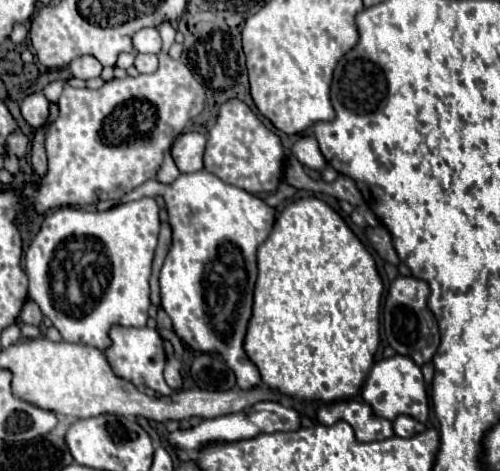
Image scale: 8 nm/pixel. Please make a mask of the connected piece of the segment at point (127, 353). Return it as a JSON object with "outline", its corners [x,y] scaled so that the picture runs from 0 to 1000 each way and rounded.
{"outline":[[[222,694],[218,703],[218,720],[222,720],[222,737],[214,737],[214,745],[206,745],[214,754],[214,771],[222,771],[222,788],[230,788],[230,796],[254,805],[258,813],[290,817],[302,822],[306,830],[322,834],[322,839],[342,839],[346,830],[334,822],[330,805],[326,805],[326,779],[330,779],[330,745],[326,745],[326,724],[314,699],[298,699],[298,694]]]}

